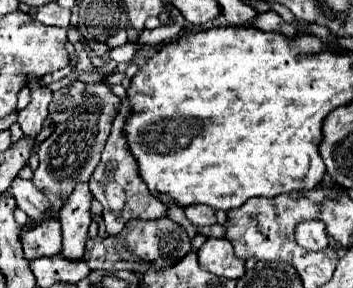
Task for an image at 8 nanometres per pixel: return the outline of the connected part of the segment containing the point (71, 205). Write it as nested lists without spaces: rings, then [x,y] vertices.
[[[78,184],[60,210],[60,224],[64,236],[62,256],[66,256],[68,260],[80,260],[84,256],[88,226],[92,222],[92,214],[90,214],[92,200],[94,196],[88,184]]]

